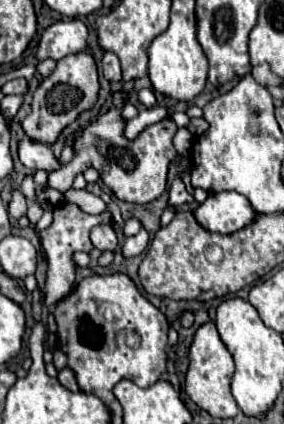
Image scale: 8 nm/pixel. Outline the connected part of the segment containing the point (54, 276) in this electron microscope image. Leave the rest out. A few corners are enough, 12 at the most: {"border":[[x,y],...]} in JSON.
{"border":[[62,201],[40,231],[47,306],[74,287],[72,253],[92,251],[90,229],[112,223]]}

